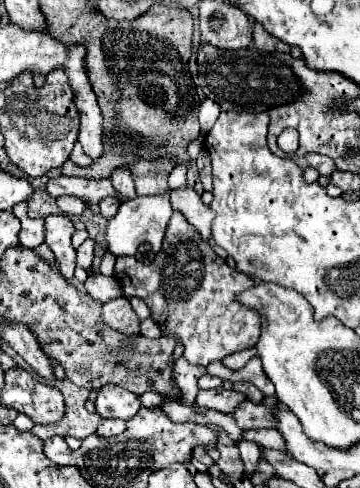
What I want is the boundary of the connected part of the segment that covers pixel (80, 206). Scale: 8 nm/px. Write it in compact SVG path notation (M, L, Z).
M64 195L57 198L57 206L59 206L61 212L67 214L67 216L79 216L86 208L86 204L81 198L71 195Z

